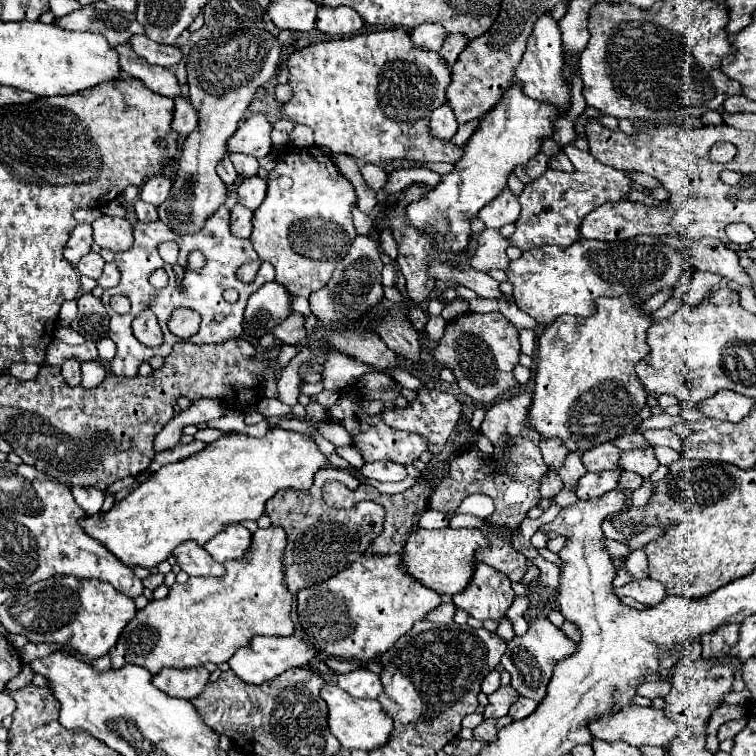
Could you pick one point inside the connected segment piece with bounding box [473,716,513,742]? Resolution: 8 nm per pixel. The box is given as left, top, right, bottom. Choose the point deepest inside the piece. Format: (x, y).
(486, 731)

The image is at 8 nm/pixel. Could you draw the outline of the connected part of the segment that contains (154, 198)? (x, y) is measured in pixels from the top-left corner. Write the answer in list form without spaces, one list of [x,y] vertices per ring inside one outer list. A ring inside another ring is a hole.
[[[153,176],[153,178],[149,178],[149,180],[141,186],[139,198],[141,198],[143,202],[161,206],[161,202],[165,202],[165,198],[169,196],[169,190],[171,190],[169,178],[165,178],[165,176]]]

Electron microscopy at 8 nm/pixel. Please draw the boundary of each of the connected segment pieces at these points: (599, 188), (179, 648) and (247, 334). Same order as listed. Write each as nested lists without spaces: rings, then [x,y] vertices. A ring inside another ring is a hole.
[[[567,144],[563,152],[575,164],[573,174],[547,170],[537,180],[525,184],[523,192],[519,194],[521,214],[517,220],[517,230],[511,236],[511,242],[521,250],[531,250],[533,246],[541,244],[569,246],[579,238],[577,228],[585,214],[589,214],[591,210],[605,202],[621,202],[623,196],[631,192],[633,180],[625,170],[617,170],[599,162],[589,150],[579,150],[575,144]]]
[[[269,526],[255,530],[249,552],[241,560],[225,562],[225,576],[221,578],[189,578],[185,584],[173,584],[167,598],[151,600],[137,616],[125,626],[117,646],[111,654],[111,668],[119,670],[125,664],[147,668],[151,674],[159,674],[163,668],[201,668],[207,662],[227,662],[237,648],[247,646],[253,636],[291,636],[295,626],[291,620],[293,594],[283,580],[283,556],[287,546],[287,532],[281,526]]]
[[[275,280],[263,284],[247,302],[243,318],[243,338],[257,344],[265,332],[281,324],[291,312],[293,296]]]

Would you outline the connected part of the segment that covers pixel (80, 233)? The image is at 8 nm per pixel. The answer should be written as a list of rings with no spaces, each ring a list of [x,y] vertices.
[[[79,222],[73,228],[71,238],[65,244],[65,258],[69,260],[69,264],[77,266],[77,262],[81,260],[81,256],[85,256],[89,252],[91,244],[93,244],[93,226]]]

